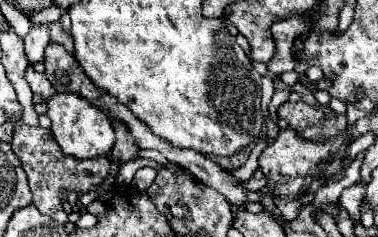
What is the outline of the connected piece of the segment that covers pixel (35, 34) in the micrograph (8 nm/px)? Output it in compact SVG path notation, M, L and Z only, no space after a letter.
M35 26L25 36L25 54L31 64L43 60L43 50L49 44L49 30L45 26Z

